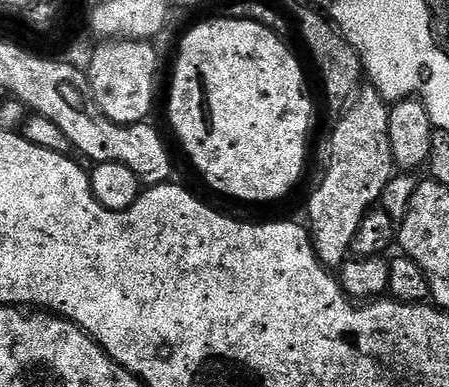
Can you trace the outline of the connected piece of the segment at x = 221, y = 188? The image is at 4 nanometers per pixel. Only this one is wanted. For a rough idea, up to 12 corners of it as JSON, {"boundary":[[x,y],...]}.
{"boundary":[[207,20],[179,44],[171,128],[215,192],[267,204],[307,160],[288,41]]}

